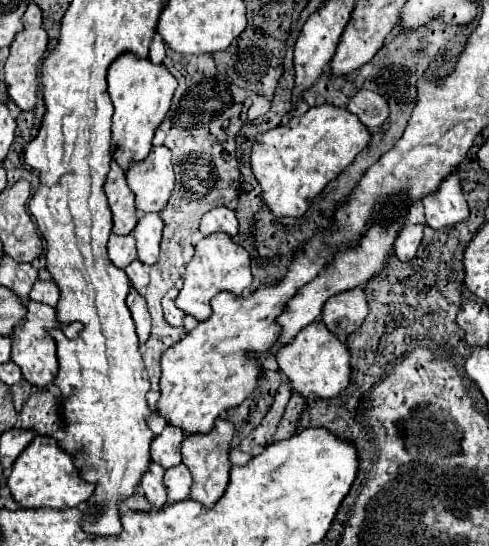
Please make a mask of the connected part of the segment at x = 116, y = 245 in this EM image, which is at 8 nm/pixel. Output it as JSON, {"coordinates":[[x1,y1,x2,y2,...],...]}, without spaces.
{"coordinates":[[110,236,108,242,108,258,116,268,126,268,130,262,136,260,136,242,134,238,128,236]]}

